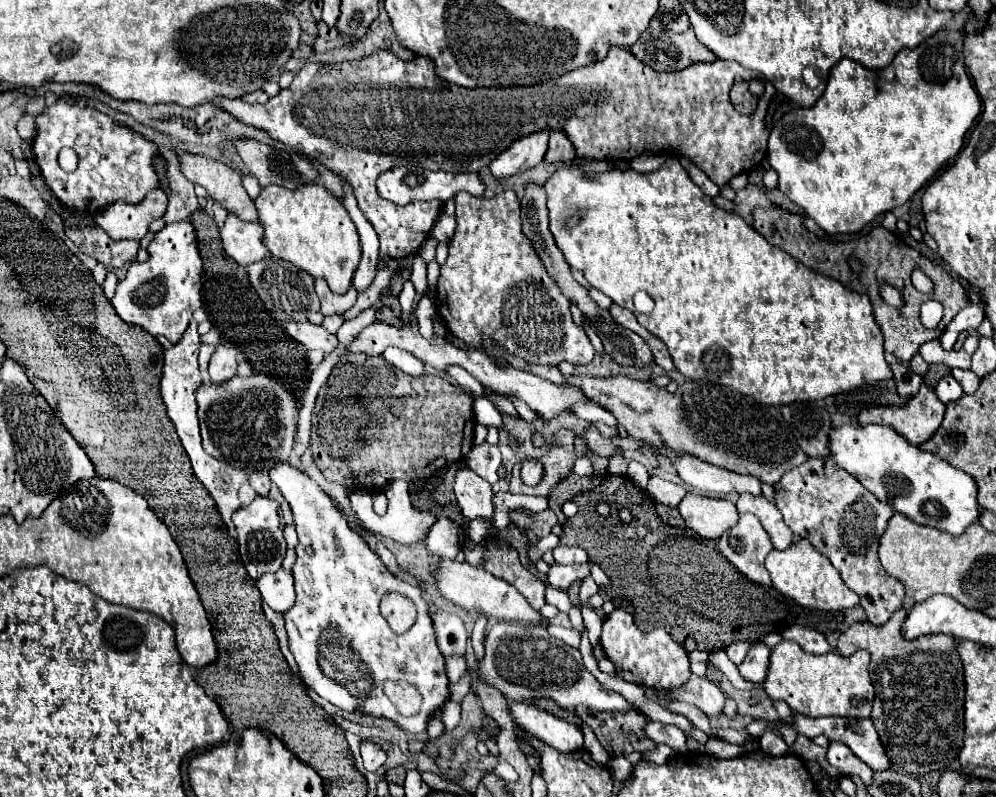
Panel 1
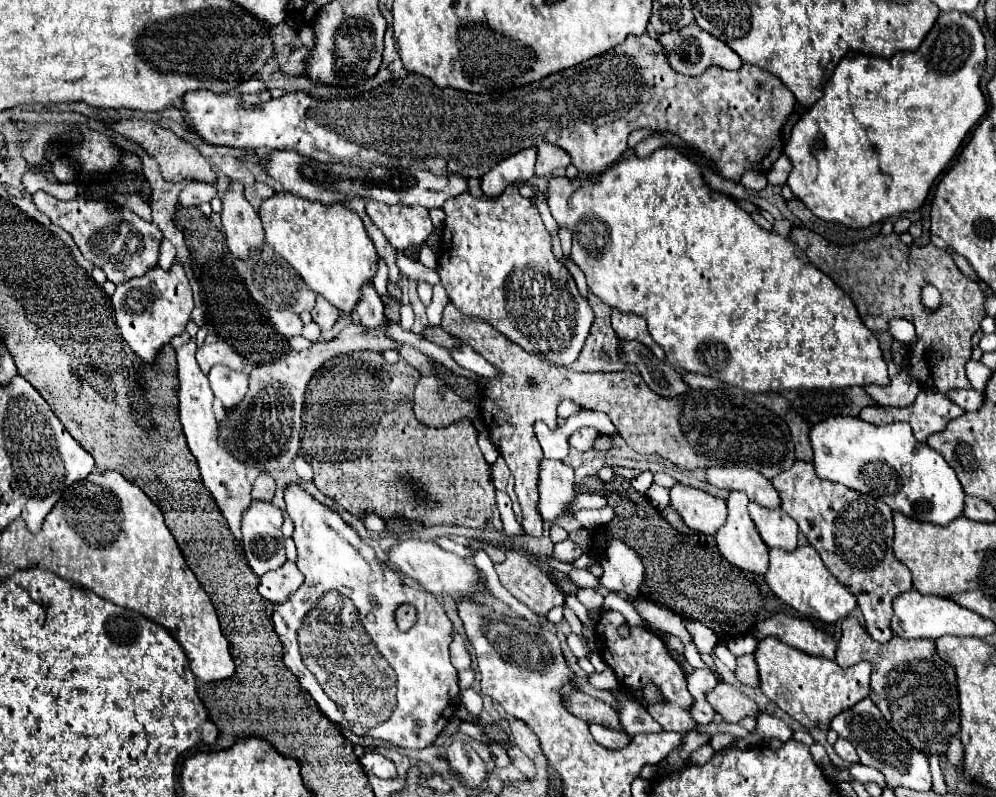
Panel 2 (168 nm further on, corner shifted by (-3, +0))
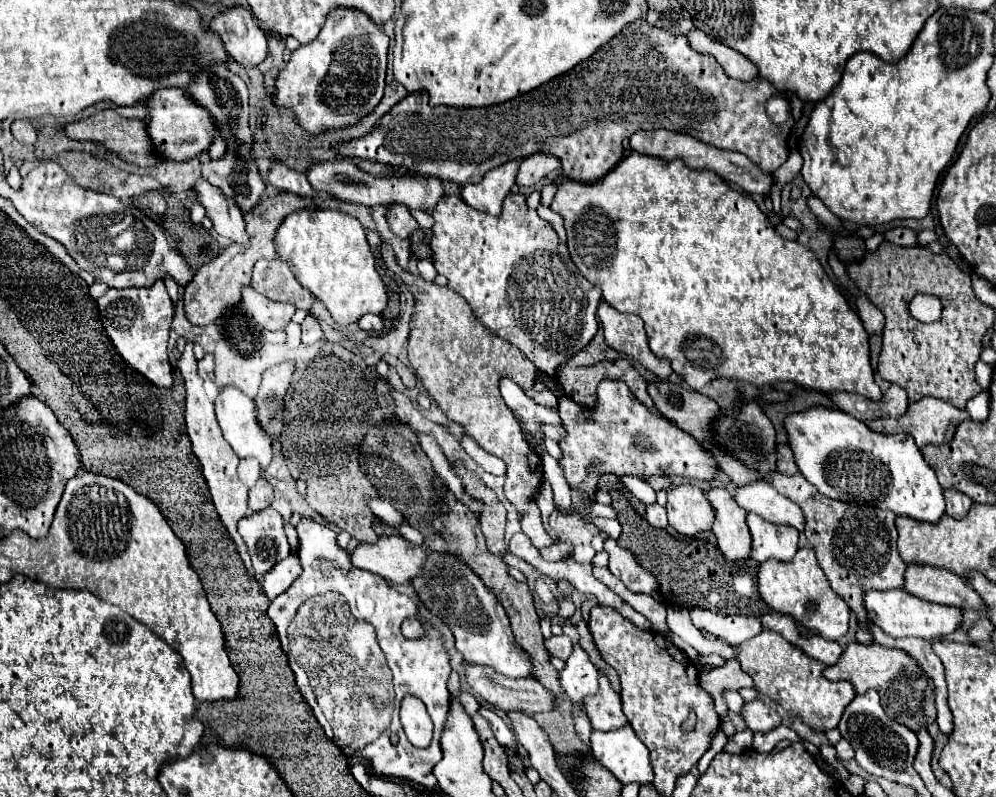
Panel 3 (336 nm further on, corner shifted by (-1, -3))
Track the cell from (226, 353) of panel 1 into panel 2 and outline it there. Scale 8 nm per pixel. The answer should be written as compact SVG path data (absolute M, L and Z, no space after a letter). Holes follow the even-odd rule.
M213 366L209 372L209 384L213 390L213 396L221 400L225 412L231 412L247 394L247 376L241 372L235 372L227 366Z

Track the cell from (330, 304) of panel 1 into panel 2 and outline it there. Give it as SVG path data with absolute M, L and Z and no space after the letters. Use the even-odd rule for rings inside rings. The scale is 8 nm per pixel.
M317 296L317 304L311 310L311 316L313 316L313 322L319 324L321 332L327 332L335 324L335 320L339 318L339 314L341 312L337 312L337 308L333 308L323 296Z

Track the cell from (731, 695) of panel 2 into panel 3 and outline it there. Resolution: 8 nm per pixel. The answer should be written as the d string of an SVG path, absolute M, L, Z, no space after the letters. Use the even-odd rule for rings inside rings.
M759 699L747 701L743 705L741 717L751 731L771 731L773 727L777 727L781 723L781 717Z

